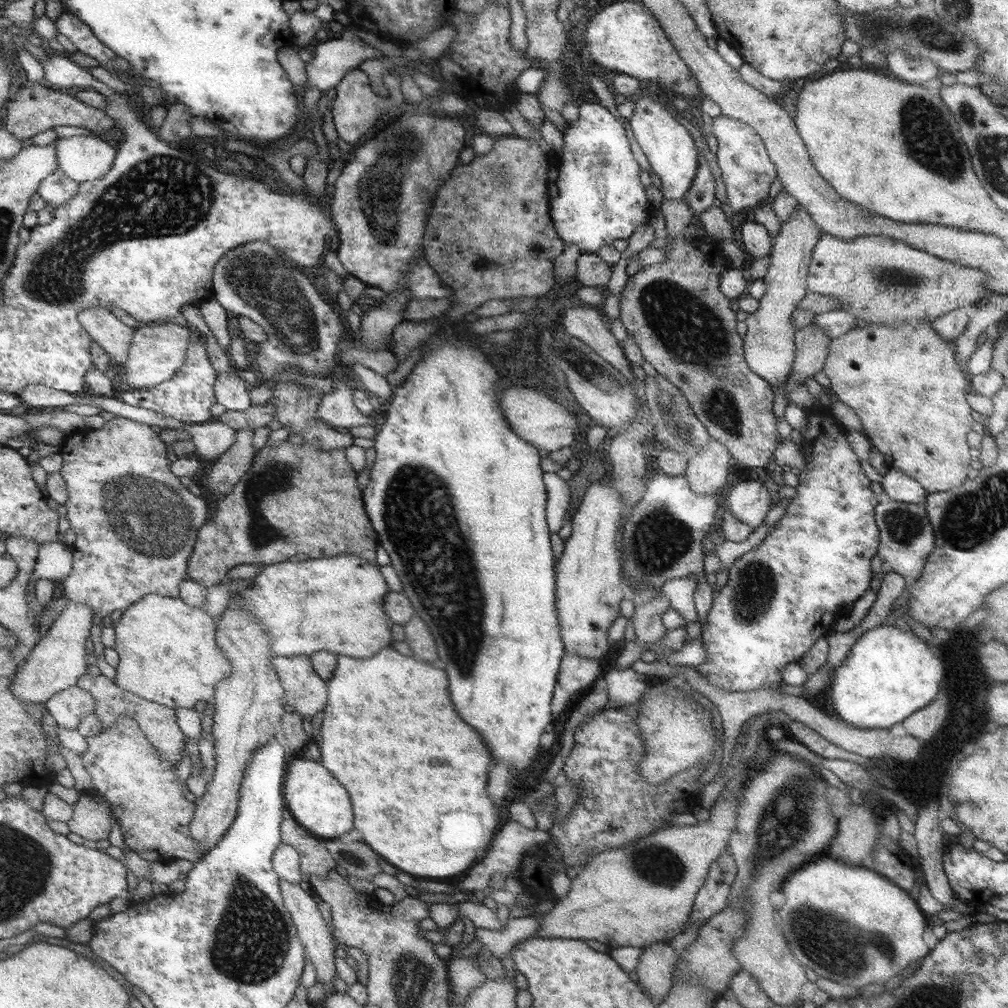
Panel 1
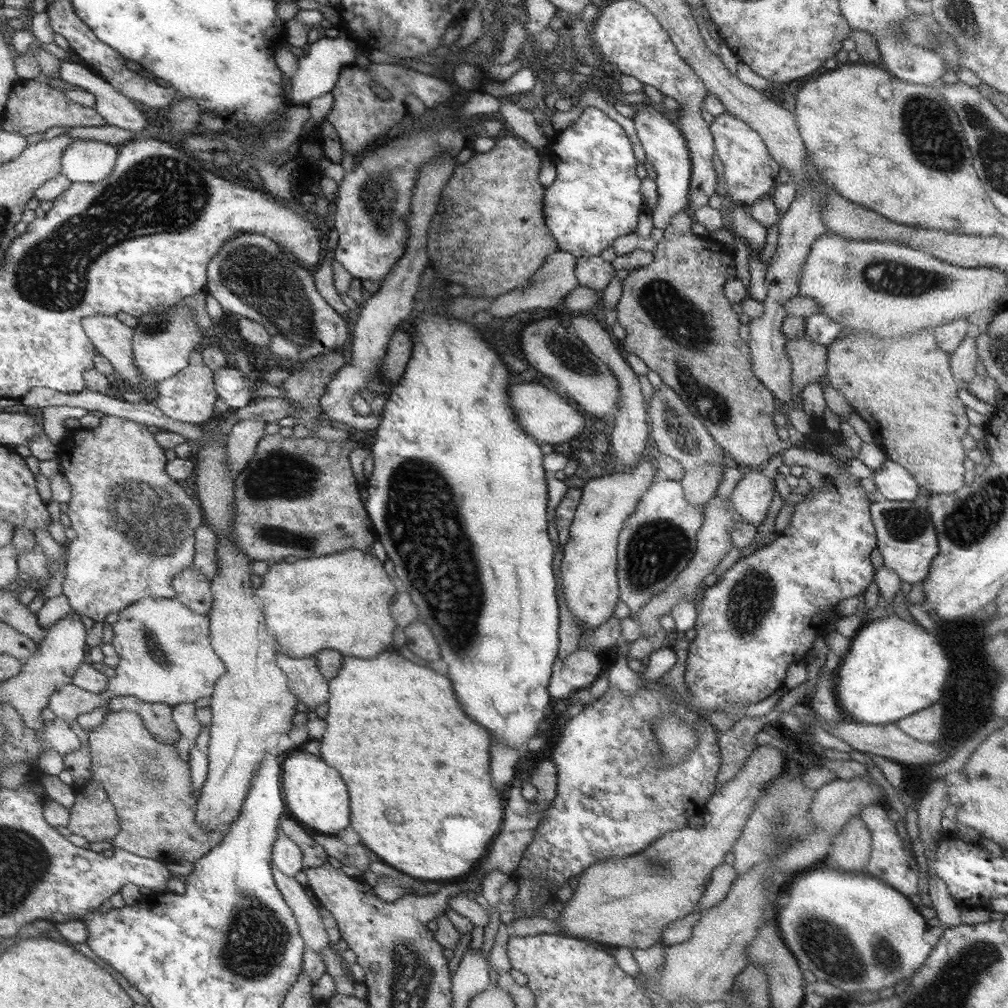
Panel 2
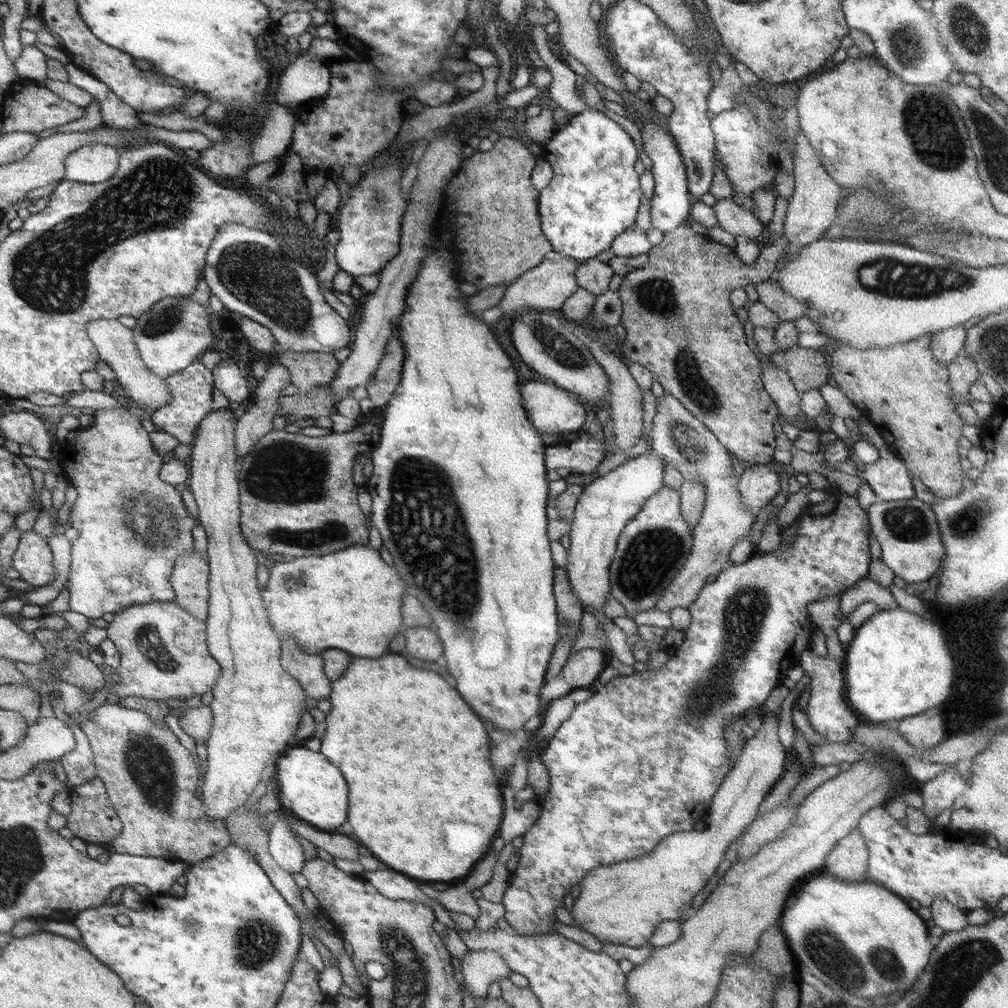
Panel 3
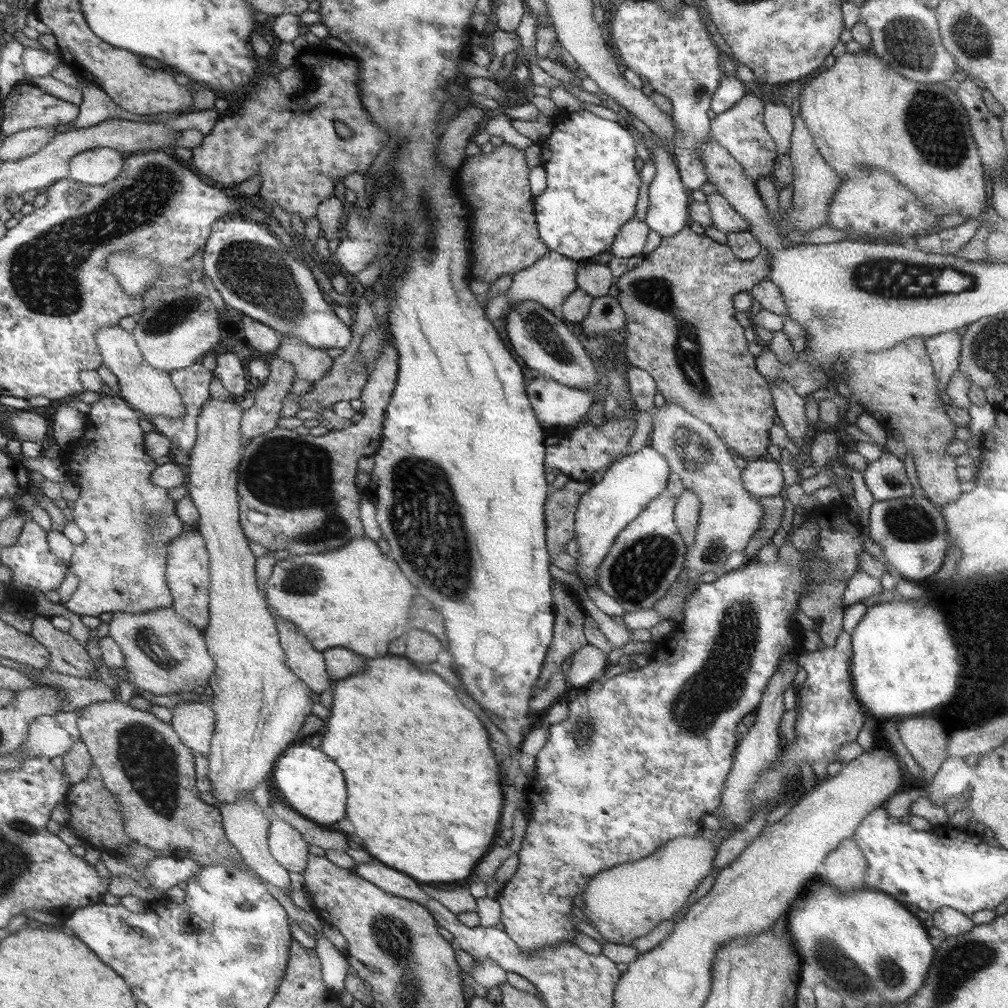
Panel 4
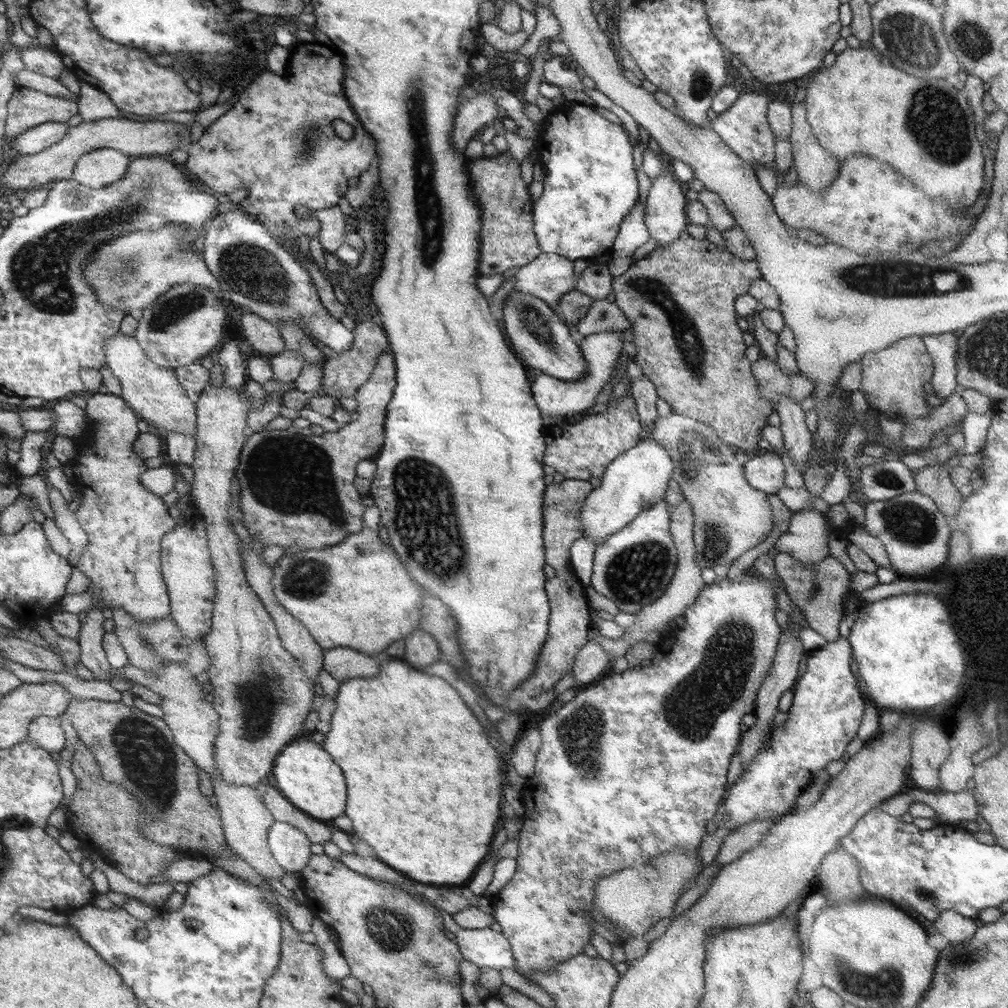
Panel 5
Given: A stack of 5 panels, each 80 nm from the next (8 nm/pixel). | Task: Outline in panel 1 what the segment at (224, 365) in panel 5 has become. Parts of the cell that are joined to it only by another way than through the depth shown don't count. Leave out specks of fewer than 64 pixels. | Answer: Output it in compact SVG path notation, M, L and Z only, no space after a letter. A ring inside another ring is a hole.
M236 370L218 372L215 381L217 402L227 411L242 411L250 405L249 386L236 375Z

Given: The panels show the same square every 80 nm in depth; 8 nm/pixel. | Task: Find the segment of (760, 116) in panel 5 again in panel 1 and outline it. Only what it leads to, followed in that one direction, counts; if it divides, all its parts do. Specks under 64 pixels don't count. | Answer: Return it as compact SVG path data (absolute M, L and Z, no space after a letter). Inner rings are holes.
M721 114L712 118L711 132L717 141L716 164L721 172L727 205L731 211L737 213L767 198L769 184L776 177L776 168L769 160L760 136L746 124Z

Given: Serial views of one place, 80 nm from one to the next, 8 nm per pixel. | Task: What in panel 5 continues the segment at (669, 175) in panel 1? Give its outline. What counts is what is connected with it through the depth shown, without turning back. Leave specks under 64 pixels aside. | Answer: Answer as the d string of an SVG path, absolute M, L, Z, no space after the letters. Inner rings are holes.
M664 169L657 180L652 181L643 209L643 221L651 240L657 247L677 241L685 230L685 198L675 178L667 178Z

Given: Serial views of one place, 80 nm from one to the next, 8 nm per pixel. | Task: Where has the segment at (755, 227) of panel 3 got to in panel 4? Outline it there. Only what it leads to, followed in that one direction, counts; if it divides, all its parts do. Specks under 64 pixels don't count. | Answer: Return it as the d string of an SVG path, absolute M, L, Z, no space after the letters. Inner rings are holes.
M719 193L709 194L705 198L705 204L709 207L713 228L721 233L747 232L749 225L741 215L729 206L729 202Z

